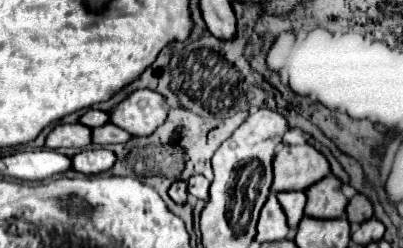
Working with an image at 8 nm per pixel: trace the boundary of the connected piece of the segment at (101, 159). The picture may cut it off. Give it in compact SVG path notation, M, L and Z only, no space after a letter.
M82 150L78 156L72 158L74 170L84 174L100 174L114 166L116 154L110 150Z

